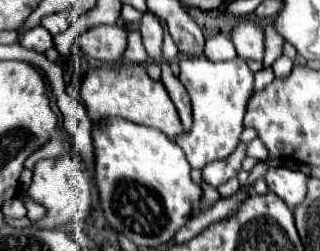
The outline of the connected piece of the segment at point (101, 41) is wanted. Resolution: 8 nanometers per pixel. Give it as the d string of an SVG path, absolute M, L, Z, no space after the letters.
M97 25L79 35L79 47L85 55L103 63L119 63L127 47L127 31L119 25Z

